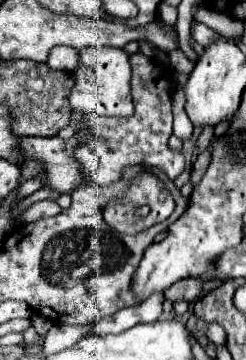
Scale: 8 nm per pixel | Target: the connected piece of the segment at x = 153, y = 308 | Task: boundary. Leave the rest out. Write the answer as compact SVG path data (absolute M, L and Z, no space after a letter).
M162 293L152 294L138 306L129 306L119 310L117 314L95 320L91 326L91 334L99 334L99 336L119 334L135 324L154 322L162 314L164 301Z

